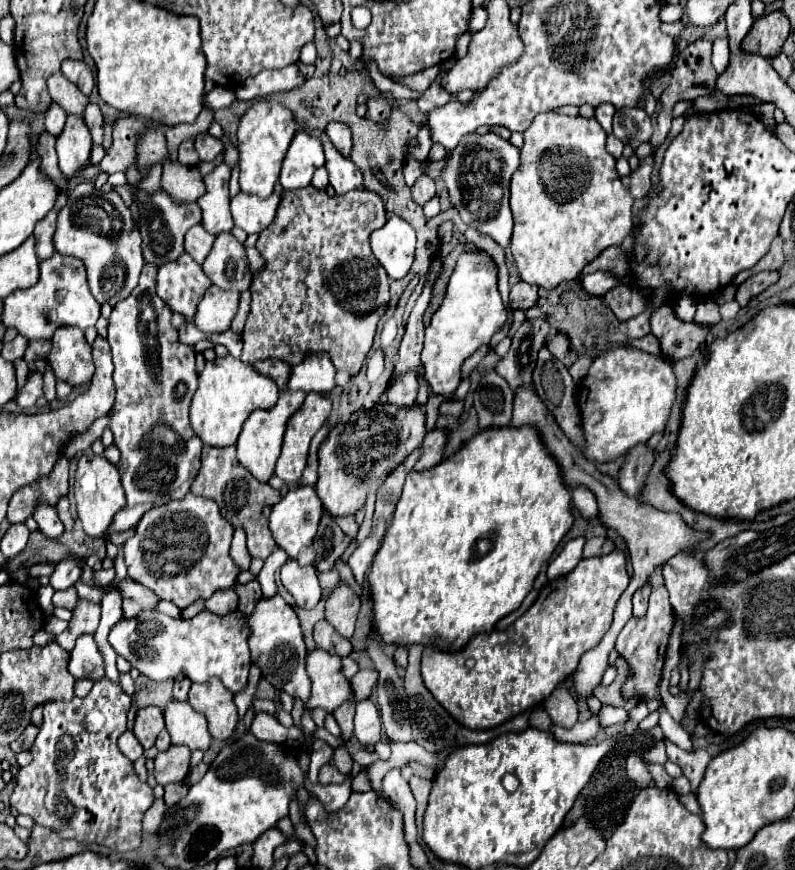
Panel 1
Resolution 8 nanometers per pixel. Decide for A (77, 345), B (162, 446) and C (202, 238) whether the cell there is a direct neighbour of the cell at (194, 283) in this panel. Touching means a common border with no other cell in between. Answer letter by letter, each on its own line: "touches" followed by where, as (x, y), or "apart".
A: apart
B: touches (159, 294)
C: touches (192, 258)

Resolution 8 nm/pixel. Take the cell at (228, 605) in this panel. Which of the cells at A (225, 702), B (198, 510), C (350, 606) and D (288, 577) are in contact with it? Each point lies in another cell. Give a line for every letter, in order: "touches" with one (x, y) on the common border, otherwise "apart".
A: apart
B: touches (217, 590)
C: apart
D: apart

